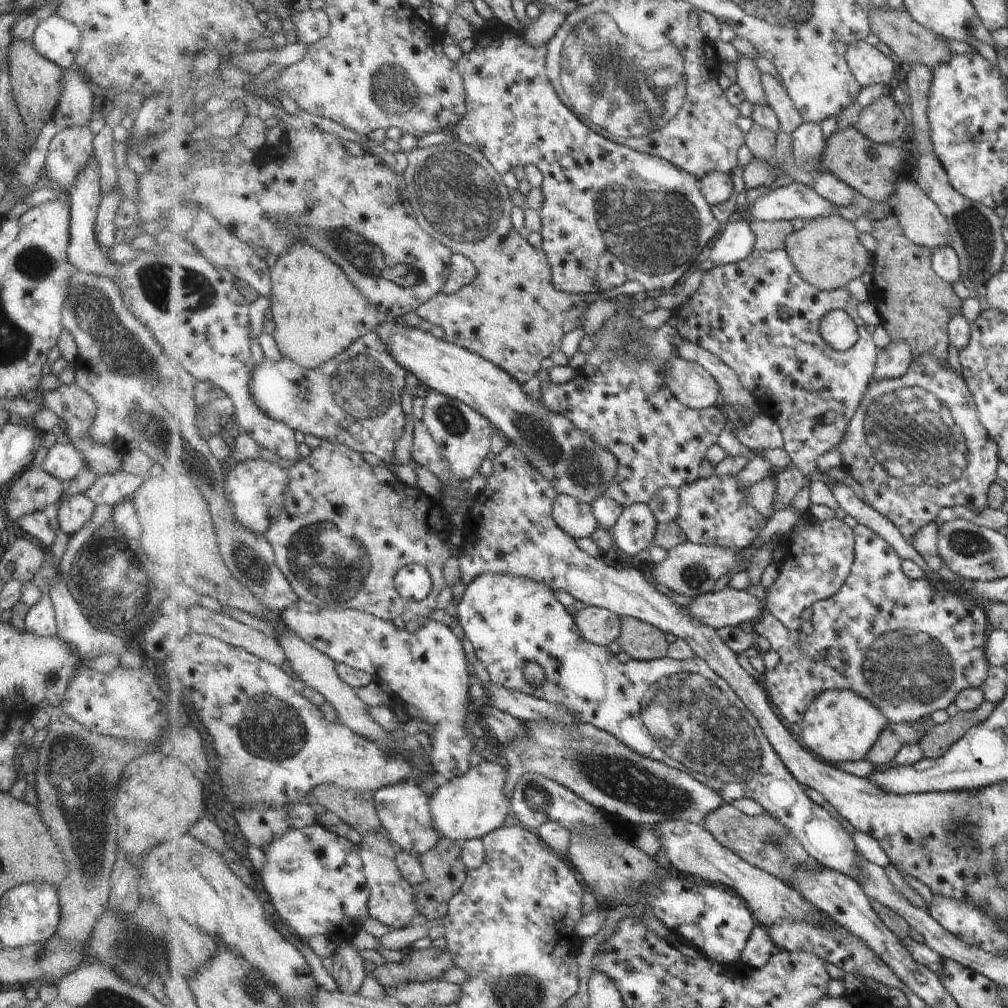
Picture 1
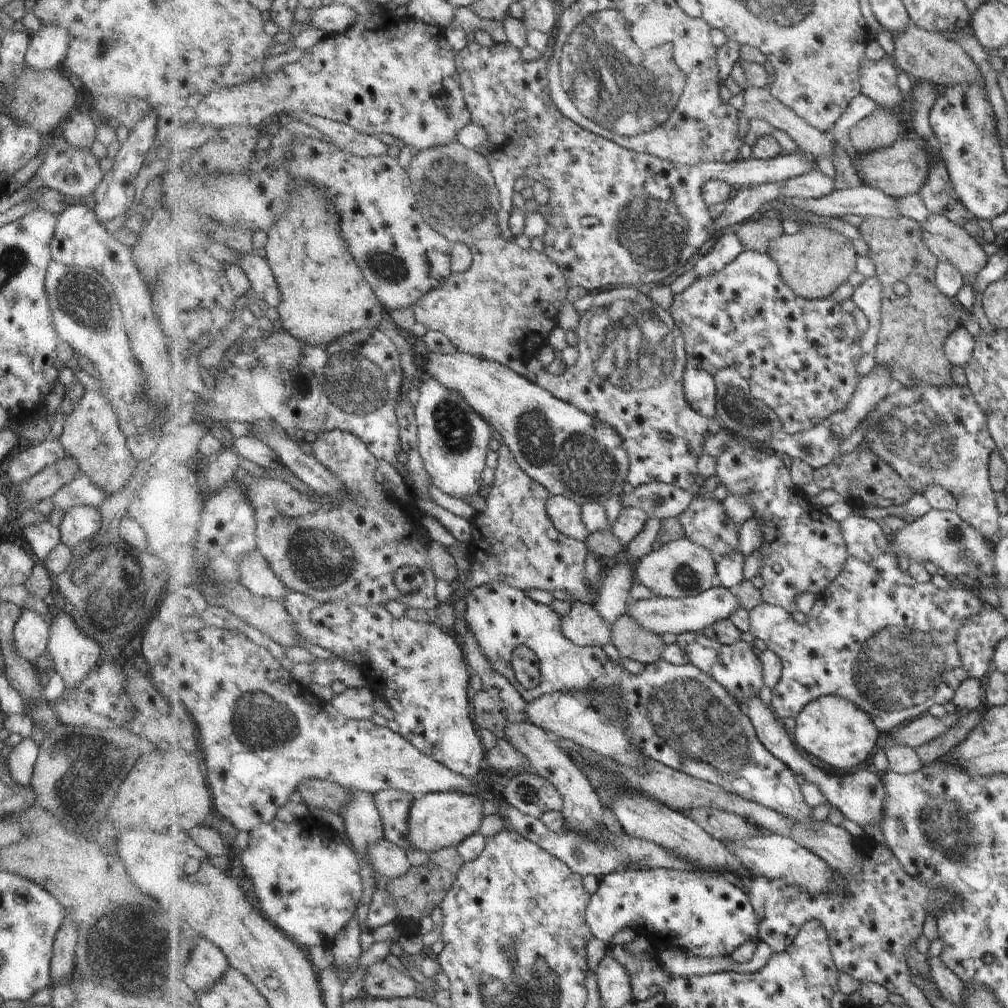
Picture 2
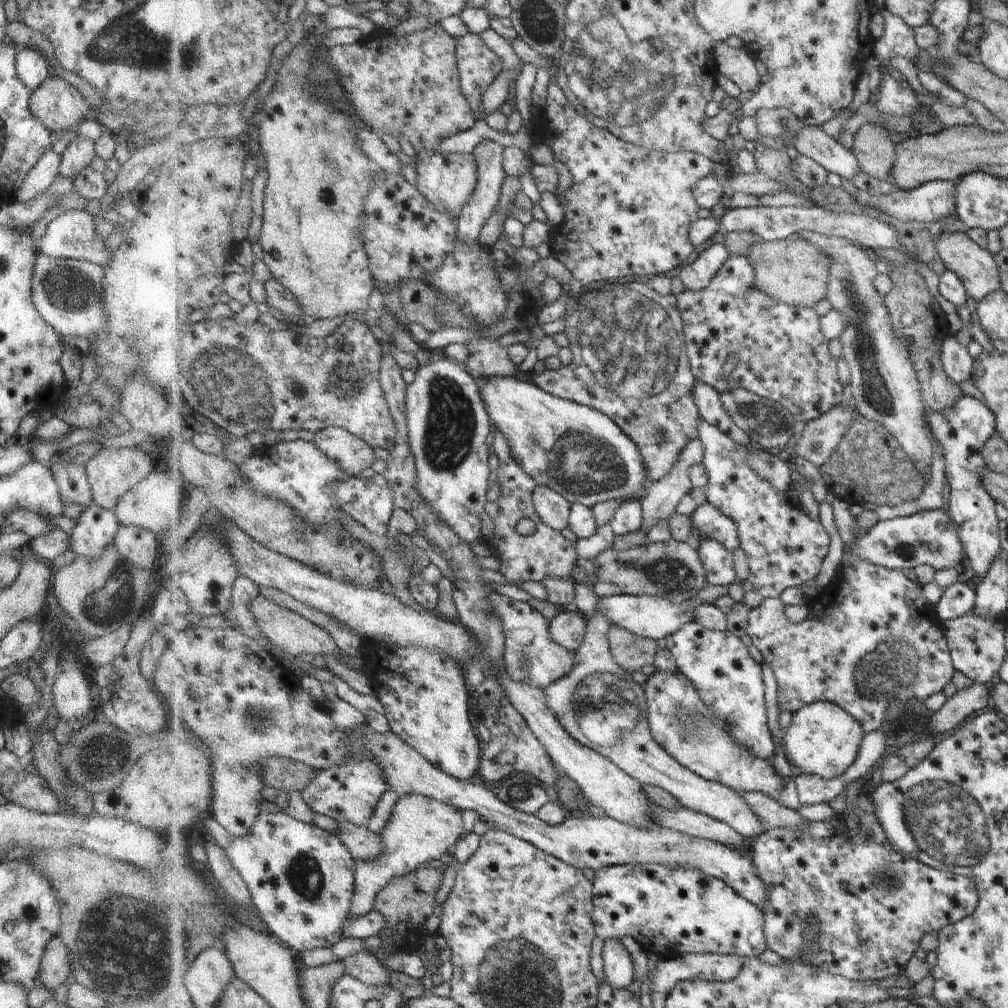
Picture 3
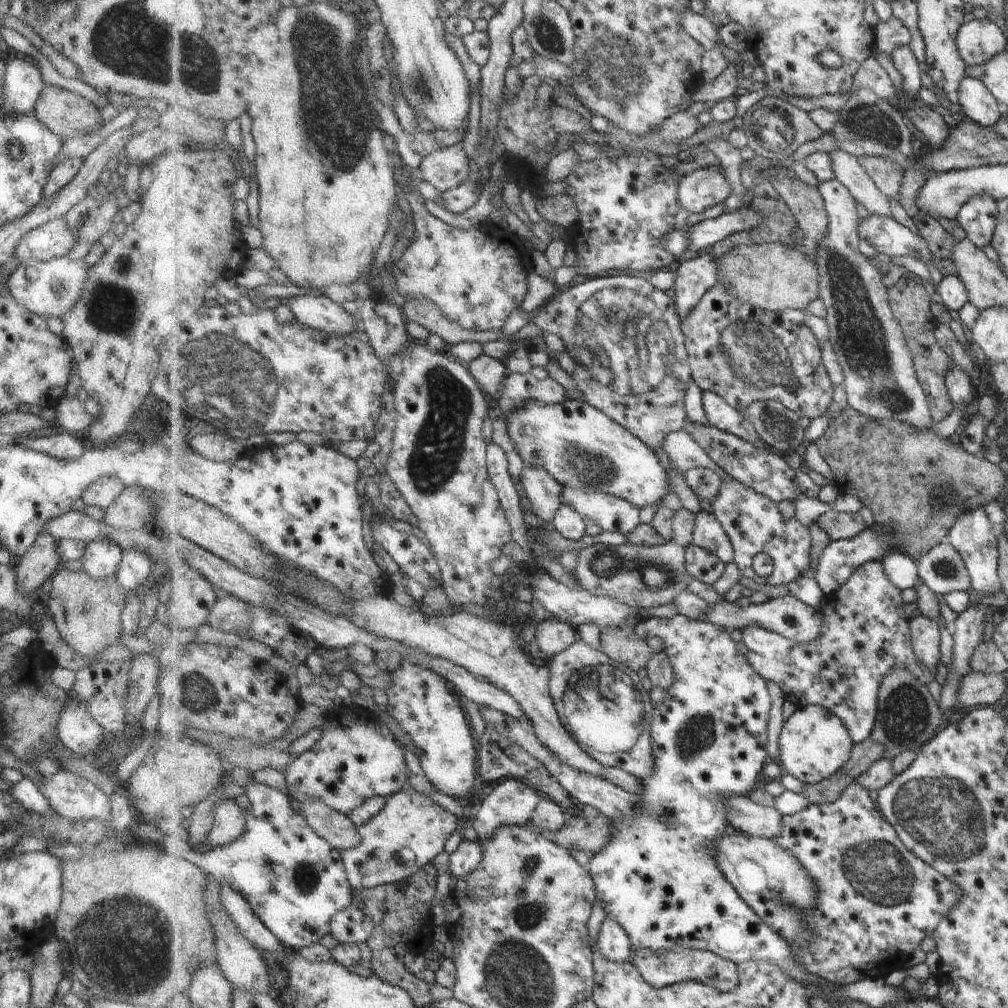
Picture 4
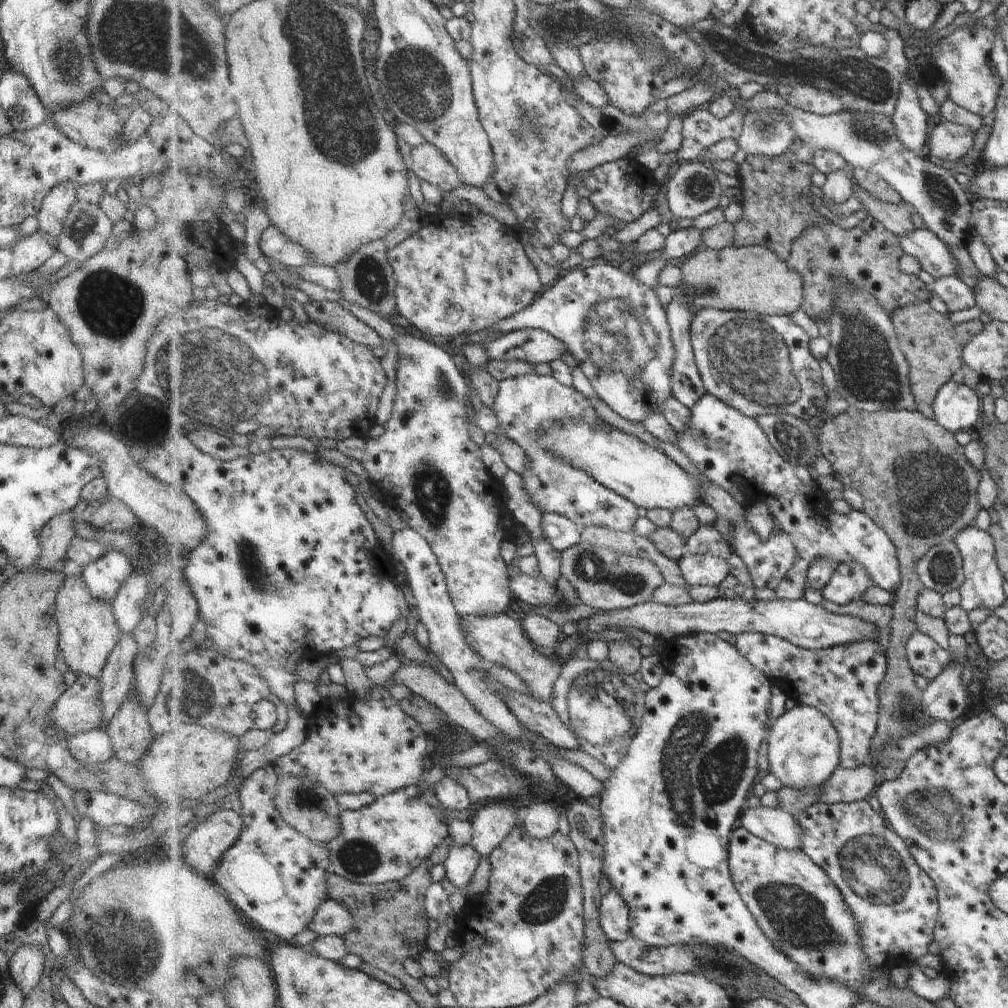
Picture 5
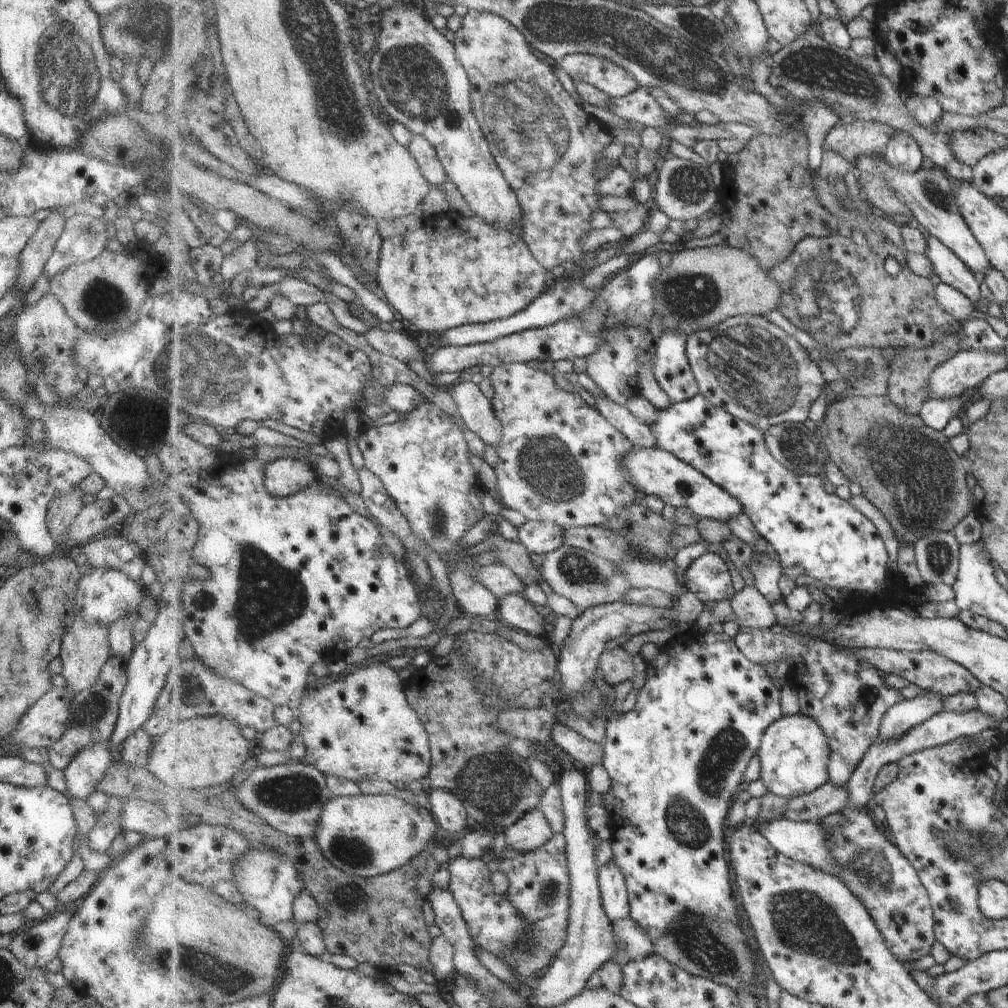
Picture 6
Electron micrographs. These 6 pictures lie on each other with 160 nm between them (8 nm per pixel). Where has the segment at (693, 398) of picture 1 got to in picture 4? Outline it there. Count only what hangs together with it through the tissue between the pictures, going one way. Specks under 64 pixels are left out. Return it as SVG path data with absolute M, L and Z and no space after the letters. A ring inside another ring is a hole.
M705 391L703 405L710 425L753 444L755 448L767 450L771 454L774 453L773 448L761 439L755 426L721 396L718 396L715 392Z

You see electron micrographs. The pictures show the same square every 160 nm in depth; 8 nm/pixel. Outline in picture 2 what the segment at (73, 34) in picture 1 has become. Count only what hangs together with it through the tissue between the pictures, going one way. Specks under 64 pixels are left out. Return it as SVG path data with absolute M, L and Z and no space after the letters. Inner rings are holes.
M40 25L29 37L24 64L37 70L60 70L70 39L66 28Z

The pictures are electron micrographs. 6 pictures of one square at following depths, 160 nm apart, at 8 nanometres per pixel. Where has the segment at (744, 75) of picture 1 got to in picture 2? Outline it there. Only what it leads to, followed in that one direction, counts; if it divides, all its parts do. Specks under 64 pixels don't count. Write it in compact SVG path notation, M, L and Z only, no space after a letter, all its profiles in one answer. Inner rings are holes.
M747 85L743 90L745 103L740 110L751 119L768 120L775 129L784 130L805 153L812 154L818 161L821 157L833 156L831 135L811 126L792 108L775 98L769 89Z

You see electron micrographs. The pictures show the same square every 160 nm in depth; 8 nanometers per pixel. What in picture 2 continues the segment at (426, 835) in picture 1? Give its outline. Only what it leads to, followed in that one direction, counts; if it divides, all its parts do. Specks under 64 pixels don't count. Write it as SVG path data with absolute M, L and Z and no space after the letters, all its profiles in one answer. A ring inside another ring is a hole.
M387 789L375 794L375 802L380 812L387 839L397 846L407 849L410 843L410 810L416 797L405 791Z

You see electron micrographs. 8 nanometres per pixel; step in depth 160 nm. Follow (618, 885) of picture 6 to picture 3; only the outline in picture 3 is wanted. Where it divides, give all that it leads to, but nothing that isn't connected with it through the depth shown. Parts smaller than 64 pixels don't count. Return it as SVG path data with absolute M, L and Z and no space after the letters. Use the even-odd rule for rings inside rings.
M609 939L602 948L605 980L613 989L626 989L635 980L633 959L620 939Z

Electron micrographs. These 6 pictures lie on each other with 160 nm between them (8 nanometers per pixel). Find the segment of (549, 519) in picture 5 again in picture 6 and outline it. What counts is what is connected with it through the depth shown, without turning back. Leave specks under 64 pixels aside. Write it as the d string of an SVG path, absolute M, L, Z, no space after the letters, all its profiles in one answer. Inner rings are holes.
M526 521L518 528L519 543L535 554L550 554L565 545L565 529L553 522Z

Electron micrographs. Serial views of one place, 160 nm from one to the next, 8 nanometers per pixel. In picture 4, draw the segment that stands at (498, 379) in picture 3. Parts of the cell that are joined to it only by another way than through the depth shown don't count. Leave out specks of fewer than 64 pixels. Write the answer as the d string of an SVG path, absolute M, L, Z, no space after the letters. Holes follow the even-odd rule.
M568 398L563 404L525 404L517 412L509 412L505 417L508 421L509 434L521 452L524 464L543 466L557 482L567 488L581 488L584 492L601 492L626 499L639 509L646 506L661 505L661 501L672 490L669 474L656 453L649 448L640 437L632 434L627 428L613 421L600 409L586 402Z

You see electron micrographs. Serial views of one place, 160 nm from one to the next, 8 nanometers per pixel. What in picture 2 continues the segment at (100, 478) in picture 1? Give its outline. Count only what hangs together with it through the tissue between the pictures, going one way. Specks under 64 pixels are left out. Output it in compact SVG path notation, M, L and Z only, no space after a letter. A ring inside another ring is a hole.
M77 473L50 496L49 502L63 510L79 505L97 508L105 497L102 490L88 476Z

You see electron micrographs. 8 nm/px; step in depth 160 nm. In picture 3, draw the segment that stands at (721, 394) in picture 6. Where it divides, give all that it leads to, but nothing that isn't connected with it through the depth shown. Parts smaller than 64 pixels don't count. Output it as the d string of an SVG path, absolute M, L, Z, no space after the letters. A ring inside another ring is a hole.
M731 255L711 284L700 291L685 288L676 295L684 322L686 352L697 381L716 388L721 394L743 387L763 398L784 405L799 424L828 413L843 400L837 359L829 352L829 340L821 332L814 307L794 307L767 296L756 283L756 270L748 256Z

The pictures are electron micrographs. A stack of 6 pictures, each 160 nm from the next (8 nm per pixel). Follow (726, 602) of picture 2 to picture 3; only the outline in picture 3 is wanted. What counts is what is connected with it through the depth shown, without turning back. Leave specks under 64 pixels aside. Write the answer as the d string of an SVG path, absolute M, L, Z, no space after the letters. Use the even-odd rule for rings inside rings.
M617 595L597 598L595 608L607 615L613 625L630 630L633 634L650 639L667 638L681 630L686 624L696 620L695 606L687 603L676 603L662 596L653 595Z

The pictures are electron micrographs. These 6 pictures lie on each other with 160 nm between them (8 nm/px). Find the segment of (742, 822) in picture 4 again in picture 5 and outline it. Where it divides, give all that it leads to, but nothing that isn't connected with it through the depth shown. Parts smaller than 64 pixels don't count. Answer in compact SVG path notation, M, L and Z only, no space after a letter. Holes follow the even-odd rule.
M780 807L745 808L743 827L784 850L802 851L802 831L793 815Z

